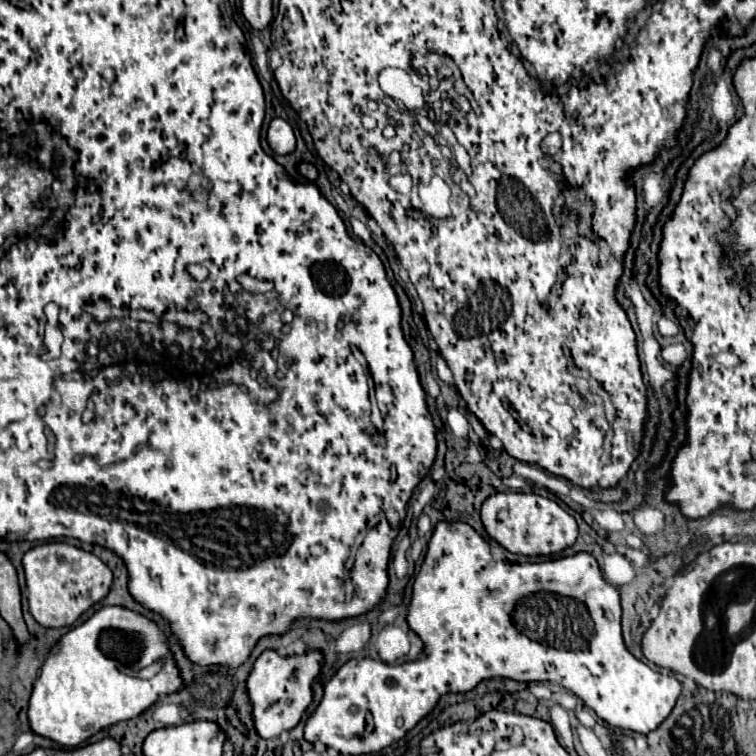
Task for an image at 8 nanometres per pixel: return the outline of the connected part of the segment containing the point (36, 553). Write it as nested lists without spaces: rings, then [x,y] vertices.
[[[61,541],[29,549],[23,555],[23,571],[27,581],[29,611],[43,627],[73,625],[81,613],[85,613],[93,603],[101,601],[109,593],[113,583],[113,573],[99,557]]]

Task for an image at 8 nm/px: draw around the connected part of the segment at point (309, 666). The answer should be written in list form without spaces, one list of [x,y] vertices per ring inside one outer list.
[[[263,651],[249,677],[247,677],[247,695],[249,703],[253,707],[251,715],[255,721],[255,731],[263,739],[279,737],[283,731],[293,729],[305,709],[309,707],[313,699],[311,683],[321,671],[323,655],[319,651],[307,651],[305,655],[293,655],[293,657],[281,657],[275,651]]]

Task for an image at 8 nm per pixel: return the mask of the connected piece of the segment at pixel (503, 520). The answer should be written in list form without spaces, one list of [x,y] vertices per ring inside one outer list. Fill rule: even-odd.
[[[495,493],[481,505],[481,521],[491,539],[517,555],[553,555],[577,539],[577,521],[555,501],[535,493]]]

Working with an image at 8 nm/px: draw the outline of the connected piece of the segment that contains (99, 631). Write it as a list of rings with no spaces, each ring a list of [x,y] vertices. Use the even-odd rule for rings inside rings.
[[[107,605],[53,645],[33,685],[27,715],[33,733],[65,747],[77,747],[101,729],[137,717],[159,695],[181,687],[179,669],[169,655],[161,629],[135,611]],[[157,661],[163,661],[159,673],[151,679],[137,677],[141,669]]]

